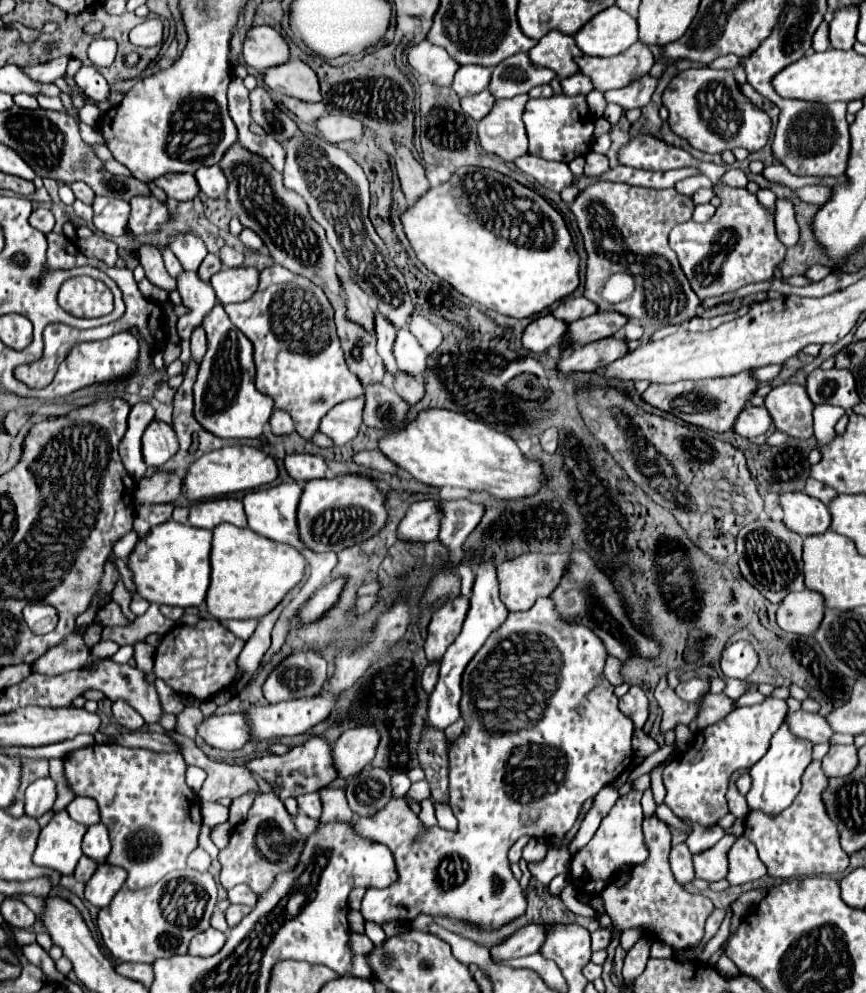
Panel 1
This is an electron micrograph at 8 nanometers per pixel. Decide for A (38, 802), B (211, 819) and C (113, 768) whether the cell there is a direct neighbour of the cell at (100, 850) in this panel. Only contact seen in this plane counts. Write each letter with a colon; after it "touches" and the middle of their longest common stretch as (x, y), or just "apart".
A: apart
B: apart
C: touches (108, 837)

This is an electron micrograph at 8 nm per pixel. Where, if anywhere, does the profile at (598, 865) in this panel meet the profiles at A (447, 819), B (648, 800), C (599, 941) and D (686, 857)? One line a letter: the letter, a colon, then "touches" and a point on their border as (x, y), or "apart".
A: apart
B: touches (641, 805)
C: touches (644, 845)
D: apart

